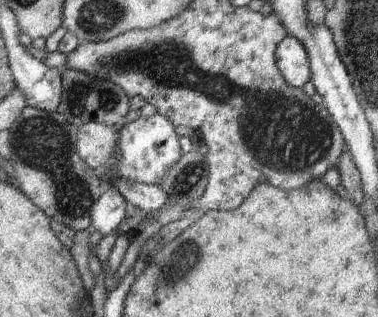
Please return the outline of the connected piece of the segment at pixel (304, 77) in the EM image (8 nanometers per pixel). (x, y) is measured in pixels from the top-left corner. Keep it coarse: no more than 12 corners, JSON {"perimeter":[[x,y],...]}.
{"perimeter":[[286,36],[275,50],[286,82],[302,88],[310,81],[306,48]]}

